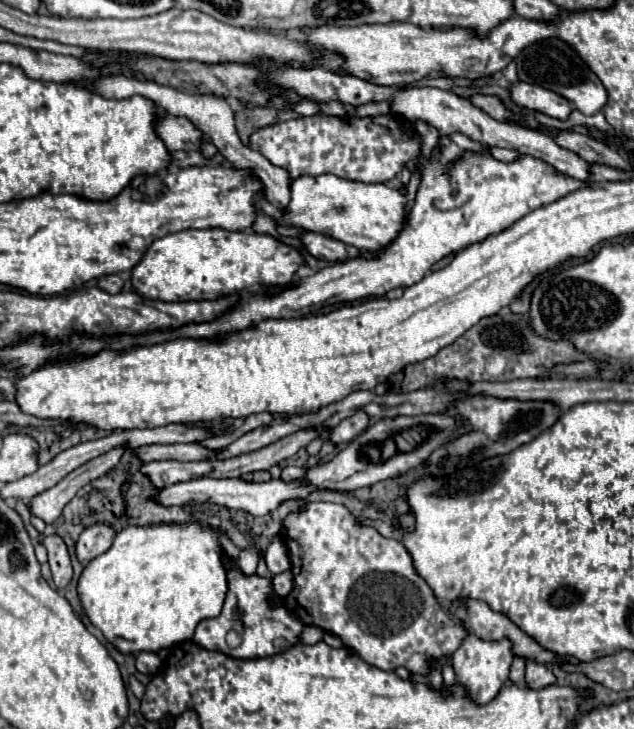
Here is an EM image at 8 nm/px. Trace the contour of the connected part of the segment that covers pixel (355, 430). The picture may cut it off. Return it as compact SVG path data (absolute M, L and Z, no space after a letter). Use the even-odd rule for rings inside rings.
M358 410L356 414L344 418L338 426L332 428L332 432L330 432L330 436L328 436L328 442L332 442L332 444L348 444L348 442L352 442L358 434L362 434L368 424L370 424L368 414L362 412L362 410Z

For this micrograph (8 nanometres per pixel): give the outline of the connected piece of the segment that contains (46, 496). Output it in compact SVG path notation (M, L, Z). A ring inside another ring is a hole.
M114 448L114 450L110 450L110 452L106 452L106 454L98 456L98 458L94 458L90 462L82 464L80 468L76 468L74 472L70 472L66 478L62 478L54 488L50 488L50 490L34 496L32 500L28 500L32 514L38 516L38 518L42 518L46 524L52 524L60 516L64 504L70 502L72 496L82 486L86 486L94 478L104 476L106 472L110 472L118 464L122 452L124 452L124 448Z

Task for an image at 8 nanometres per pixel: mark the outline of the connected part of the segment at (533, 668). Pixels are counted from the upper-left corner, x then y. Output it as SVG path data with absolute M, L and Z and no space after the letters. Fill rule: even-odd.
M534 660L526 662L526 684L530 688L544 688L554 682L556 682L556 676L544 664L534 662Z

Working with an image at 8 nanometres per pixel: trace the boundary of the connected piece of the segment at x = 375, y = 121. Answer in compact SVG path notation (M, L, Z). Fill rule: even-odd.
M392 114L374 116L374 118L354 118L354 124L338 116L308 116L308 118L278 122L264 130L258 130L256 134L250 136L250 148L264 154L274 166L284 168L290 174L290 178L298 178L304 174L310 176L334 174L346 180L376 184L376 182L394 180L404 166L414 170L416 156L420 152L420 140L416 134L408 134L404 130L404 120L400 120L398 116L394 118Z

